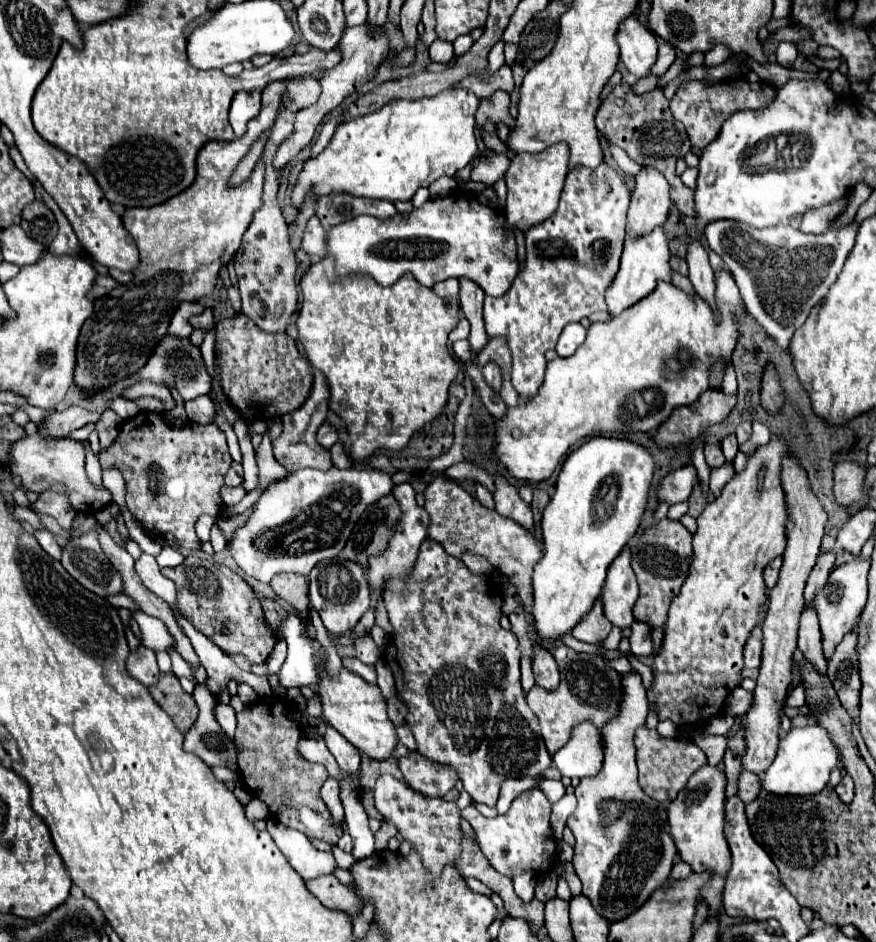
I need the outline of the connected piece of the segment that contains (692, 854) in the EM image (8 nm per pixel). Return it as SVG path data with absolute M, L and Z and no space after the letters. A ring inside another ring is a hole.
M710 764L694 772L686 788L668 806L670 836L674 838L682 860L688 862L694 872L704 872L706 868L714 872L712 882L706 884L706 890L702 892L714 914L720 908L724 878L730 870L730 848L724 836L724 806L726 806L726 776L718 766Z

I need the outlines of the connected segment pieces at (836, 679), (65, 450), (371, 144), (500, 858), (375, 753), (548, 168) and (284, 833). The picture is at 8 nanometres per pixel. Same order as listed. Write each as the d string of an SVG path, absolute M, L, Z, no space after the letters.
M850 632L836 646L836 652L828 660L828 678L838 694L838 700L846 710L858 706L860 700L860 676L858 676L858 652L856 652L858 636Z
M42 434L24 436L16 444L12 444L10 470L22 478L22 486L26 490L32 490L36 494L46 490L48 486L64 484L70 492L70 504L82 514L92 514L112 502L112 494L106 488L98 488L96 484L90 482L86 468L84 468L84 448L80 442L72 438L54 440L54 438L44 438Z
M448 88L432 98L390 100L372 114L340 124L330 144L318 154L318 158L304 164L304 170L300 172L298 184L292 194L292 204L300 208L306 192L312 192L312 188L316 196L330 192L348 192L364 198L386 198L390 202L410 200L418 188L430 186L440 176L456 176L456 172L462 170L478 154L474 134L474 114L478 110L478 102L480 98L468 88Z
M534 788L534 790L522 792L510 804L510 810L504 816L484 818L474 806L464 808L462 816L474 828L480 850L484 852L492 868L498 870L500 874L512 878L524 870L536 870L538 874L544 874L550 870L556 856L556 840L550 828L550 802L540 790Z
M342 668L340 676L334 680L330 680L324 670L320 674L318 692L322 696L324 720L328 720L352 746L356 746L362 754L372 756L374 760L388 760L390 756L394 756L394 748L398 744L398 732L388 718L386 700L378 686L368 684L358 674Z
M558 142L538 154L516 154L510 162L510 168L506 172L506 184L508 184L508 198L506 198L506 222L508 228L520 228L526 230L532 224L538 224L552 216L554 208L558 208L560 192L564 188L564 178L568 174L568 160L570 152L568 146Z
M274 818L268 820L268 832L274 838L276 846L290 860L290 864L298 870L304 880L312 880L318 876L334 874L338 864L330 852L320 852L312 846L312 842L298 830L288 828Z

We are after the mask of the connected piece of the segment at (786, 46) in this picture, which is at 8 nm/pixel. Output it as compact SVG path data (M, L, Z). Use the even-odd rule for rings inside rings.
M780 42L778 50L776 50L776 60L780 66L792 68L792 62L796 60L796 56L798 56L798 50L792 42Z

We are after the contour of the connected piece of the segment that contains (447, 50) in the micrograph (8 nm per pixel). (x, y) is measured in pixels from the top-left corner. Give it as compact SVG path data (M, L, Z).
M436 39L428 48L430 58L433 62L446 64L455 56L453 44Z

